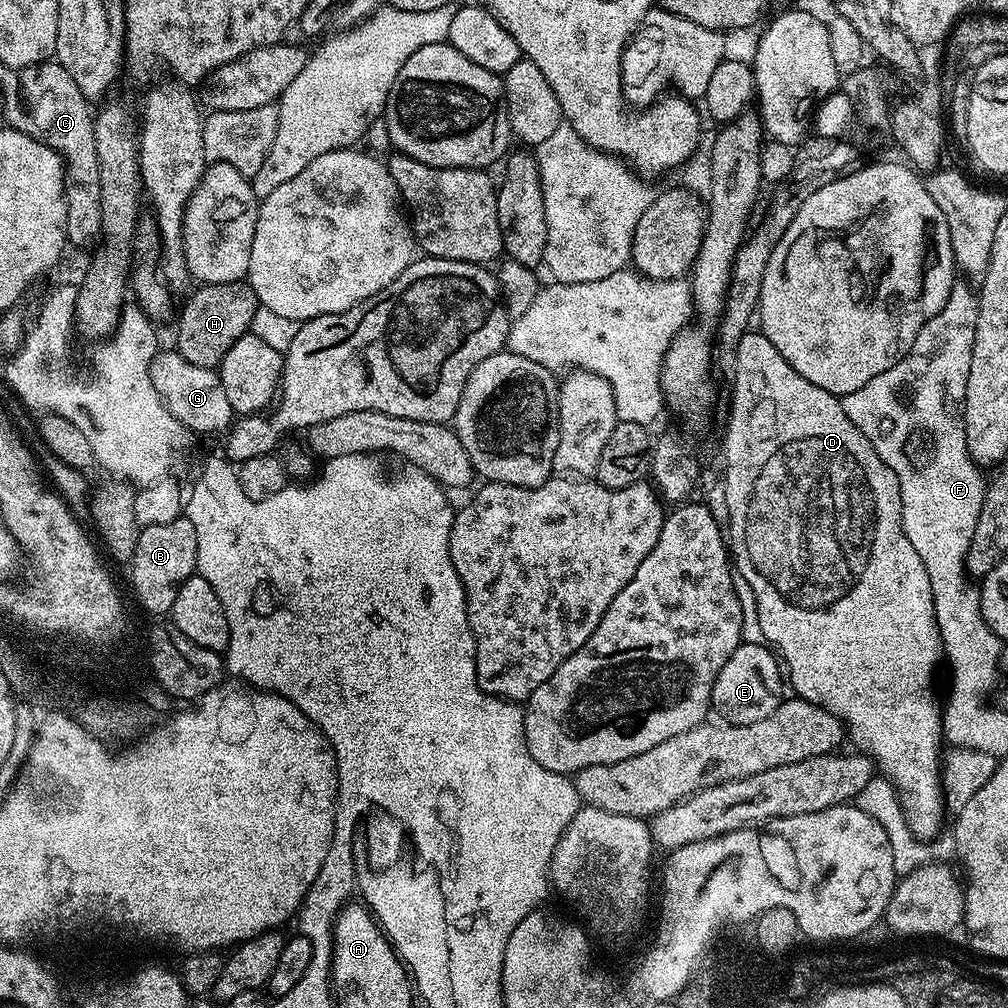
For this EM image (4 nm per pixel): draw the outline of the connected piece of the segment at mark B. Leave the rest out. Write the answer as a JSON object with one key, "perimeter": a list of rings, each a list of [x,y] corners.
{"perimeter":[[[188,519],[143,525],[130,561],[132,588],[136,591],[141,606],[148,612],[171,613],[174,598],[178,598],[182,582],[189,580],[196,572],[197,558],[198,538],[194,534],[194,526]]]}

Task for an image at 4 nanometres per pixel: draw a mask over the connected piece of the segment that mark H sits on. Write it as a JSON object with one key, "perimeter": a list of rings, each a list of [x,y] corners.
{"perimeter":[[[238,280],[225,284],[200,284],[194,288],[187,293],[189,296],[185,298],[184,305],[181,308],[179,305],[174,348],[193,366],[216,370],[222,358],[226,358],[226,350],[230,350],[238,338],[249,335],[251,328],[248,327],[255,322],[256,311],[261,311],[262,305],[254,290],[242,286]]]}

